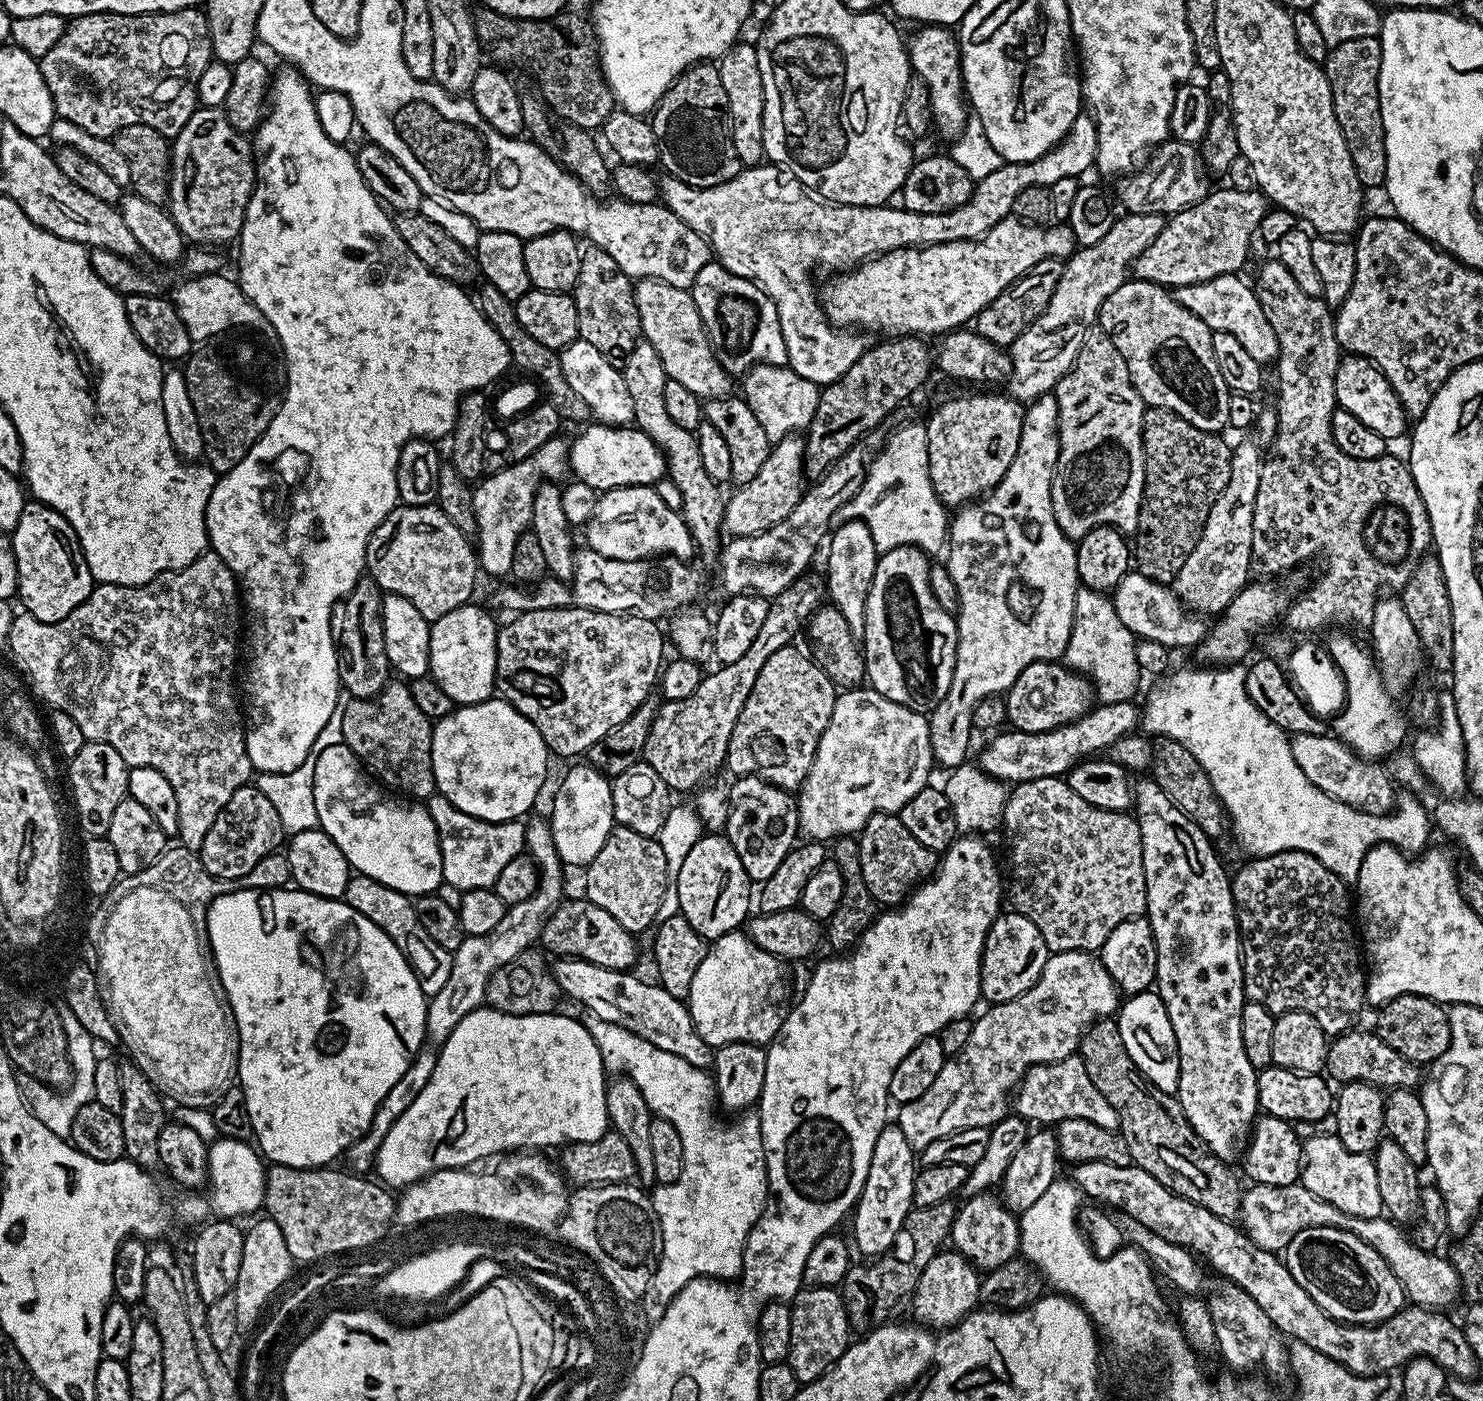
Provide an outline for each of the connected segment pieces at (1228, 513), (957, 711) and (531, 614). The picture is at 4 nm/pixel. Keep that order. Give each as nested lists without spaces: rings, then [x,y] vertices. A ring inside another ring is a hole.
[[[1235,445],[1228,488],[1214,502],[1198,542],[1194,550],[1190,550],[1190,558],[1186,558],[1186,562],[1182,562],[1182,570],[1178,570],[1174,591],[1185,609],[1201,617],[1219,617],[1230,606],[1231,600],[1249,583],[1248,571],[1254,568],[1252,515],[1261,467],[1260,452],[1254,445]]]
[[[1055,395],[1039,396],[1031,401],[1024,413],[1020,449],[1004,477],[983,498],[963,505],[950,520],[946,539],[948,576],[956,587],[956,604],[960,607],[960,613],[957,611],[954,616],[956,665],[948,691],[936,701],[928,722],[932,759],[946,770],[965,763],[968,731],[974,728],[974,706],[987,696],[1007,693],[1018,674],[1035,660],[1055,661],[1071,637],[1072,608],[1078,589],[1076,544],[1062,534],[1052,509],[1052,476],[1060,453],[1059,417]]]
[[[569,606],[567,608],[543,608],[542,610],[530,610],[529,612],[521,612],[519,614],[513,615],[511,617],[512,620],[508,625],[501,627],[499,631],[496,633],[496,680],[495,680],[495,691],[499,693],[503,699],[507,700],[509,704],[514,705],[514,707],[526,717],[527,720],[530,721],[533,726],[540,731],[542,734],[542,738],[548,744],[549,753],[555,754],[556,752],[560,756],[576,756],[579,754],[587,753],[588,748],[594,746],[595,743],[598,743],[600,739],[603,738],[608,731],[614,730],[615,727],[618,726],[619,723],[626,721],[626,719],[630,718],[632,714],[636,710],[638,710],[639,706],[645,699],[649,696],[653,695],[654,689],[658,684],[658,677],[662,671],[662,661],[665,659],[664,656],[664,644],[666,648],[666,636],[660,633],[660,628],[655,624],[652,620],[647,620],[647,615],[644,614],[621,614],[619,612],[595,612],[594,610],[590,610],[589,608],[578,608],[575,606]]]

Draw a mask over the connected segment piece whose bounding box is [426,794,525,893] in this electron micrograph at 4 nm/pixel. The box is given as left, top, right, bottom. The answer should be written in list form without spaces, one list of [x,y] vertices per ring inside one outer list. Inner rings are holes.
[[[439,794],[429,796],[426,807],[436,827],[436,833],[440,835],[444,882],[456,886],[462,893],[475,888],[493,887],[498,874],[502,874],[502,869],[506,867],[506,862],[525,851],[524,828],[519,819],[504,820],[501,824],[478,820],[462,814],[445,796]]]

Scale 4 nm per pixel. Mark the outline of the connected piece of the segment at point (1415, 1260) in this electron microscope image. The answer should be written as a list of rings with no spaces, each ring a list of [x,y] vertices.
[[[1297,1182],[1288,1186],[1270,1186],[1253,1183],[1248,1192],[1245,1191],[1240,1197],[1239,1223],[1242,1231],[1253,1244],[1262,1246],[1266,1250],[1277,1254],[1283,1253],[1284,1249],[1298,1234],[1307,1228],[1318,1226],[1330,1226],[1331,1228],[1343,1229],[1374,1246],[1378,1254],[1394,1270],[1398,1282],[1404,1288],[1405,1297],[1413,1305],[1433,1310],[1448,1310],[1455,1300],[1461,1299],[1460,1279],[1454,1270],[1451,1259],[1440,1257],[1440,1254],[1424,1252],[1413,1244],[1407,1235],[1402,1233],[1401,1225],[1387,1217],[1379,1216],[1374,1219],[1362,1219],[1357,1216],[1346,1214],[1338,1210],[1330,1202],[1322,1202],[1310,1190],[1304,1188],[1303,1183]]]

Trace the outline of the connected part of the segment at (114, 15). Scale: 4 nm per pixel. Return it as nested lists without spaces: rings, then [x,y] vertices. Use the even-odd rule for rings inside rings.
[[[195,7],[173,12],[147,12],[137,16],[118,14],[117,12],[92,12],[88,16],[77,16],[65,27],[62,38],[58,38],[58,42],[54,42],[54,46],[50,46],[50,50],[46,50],[46,54],[39,57],[38,63],[42,70],[42,78],[52,95],[57,117],[66,122],[74,122],[74,126],[82,126],[82,130],[86,130],[86,134],[112,138],[126,126],[145,124],[158,130],[163,136],[174,138],[180,133],[182,126],[186,126],[186,122],[190,122],[190,118],[196,113],[198,78],[202,78],[202,70],[206,70],[206,66],[211,64],[213,59],[207,15],[199,7]]]

